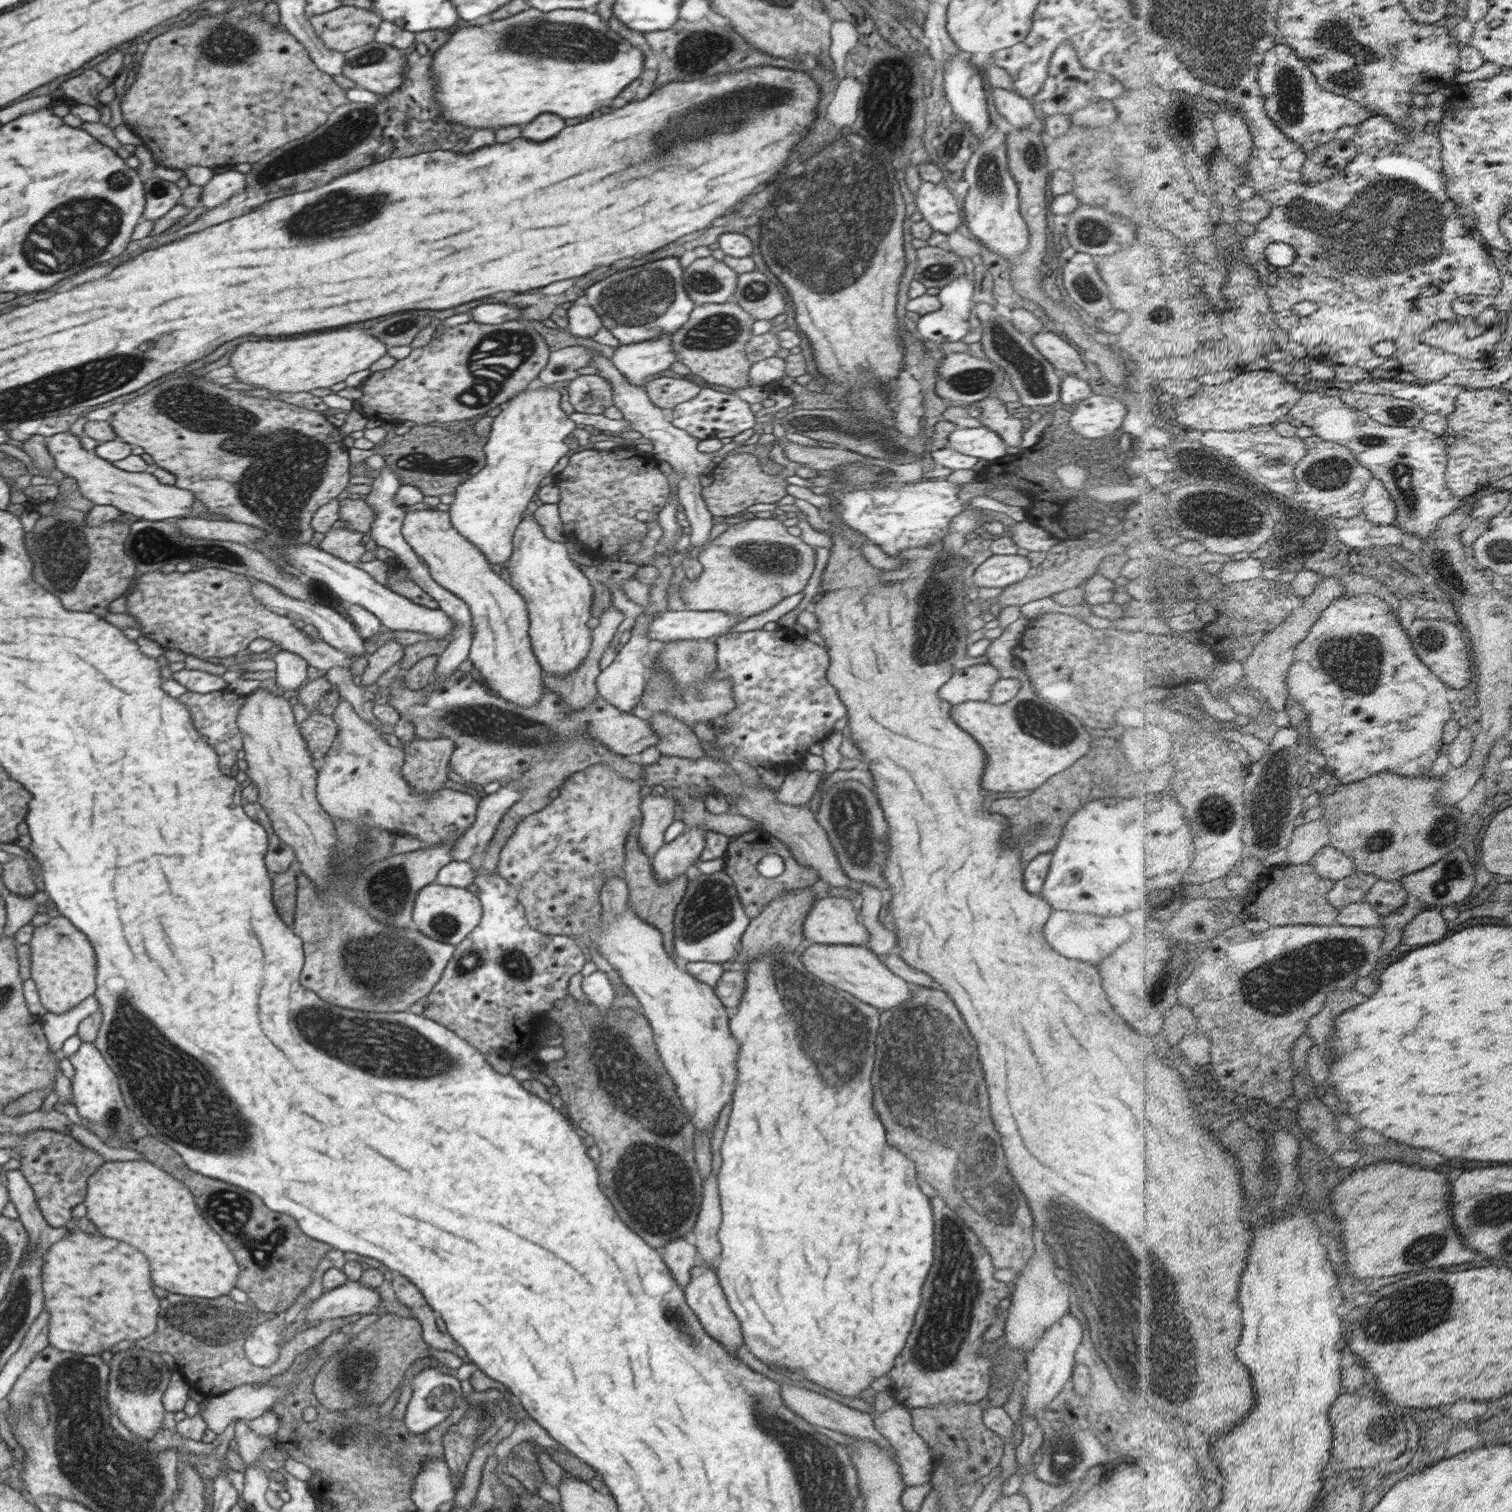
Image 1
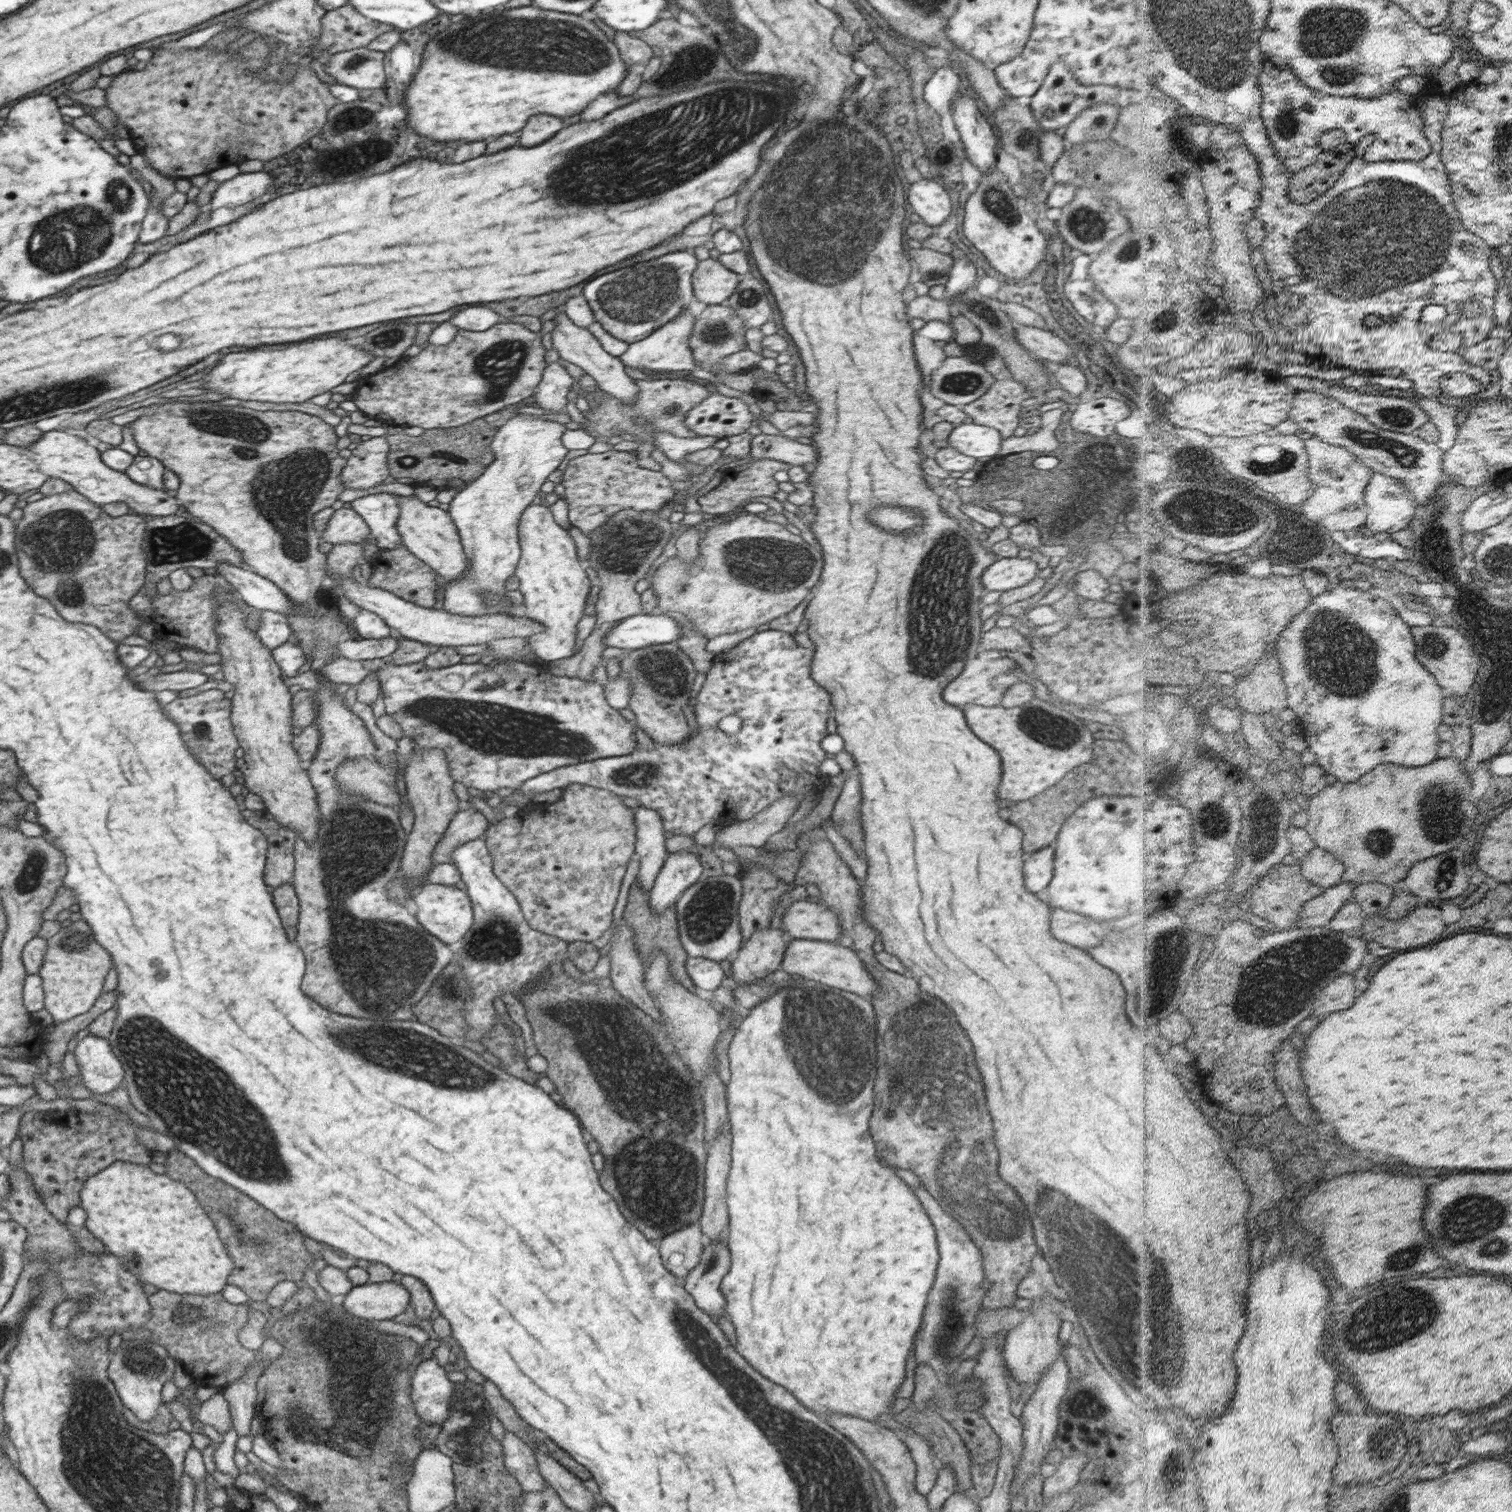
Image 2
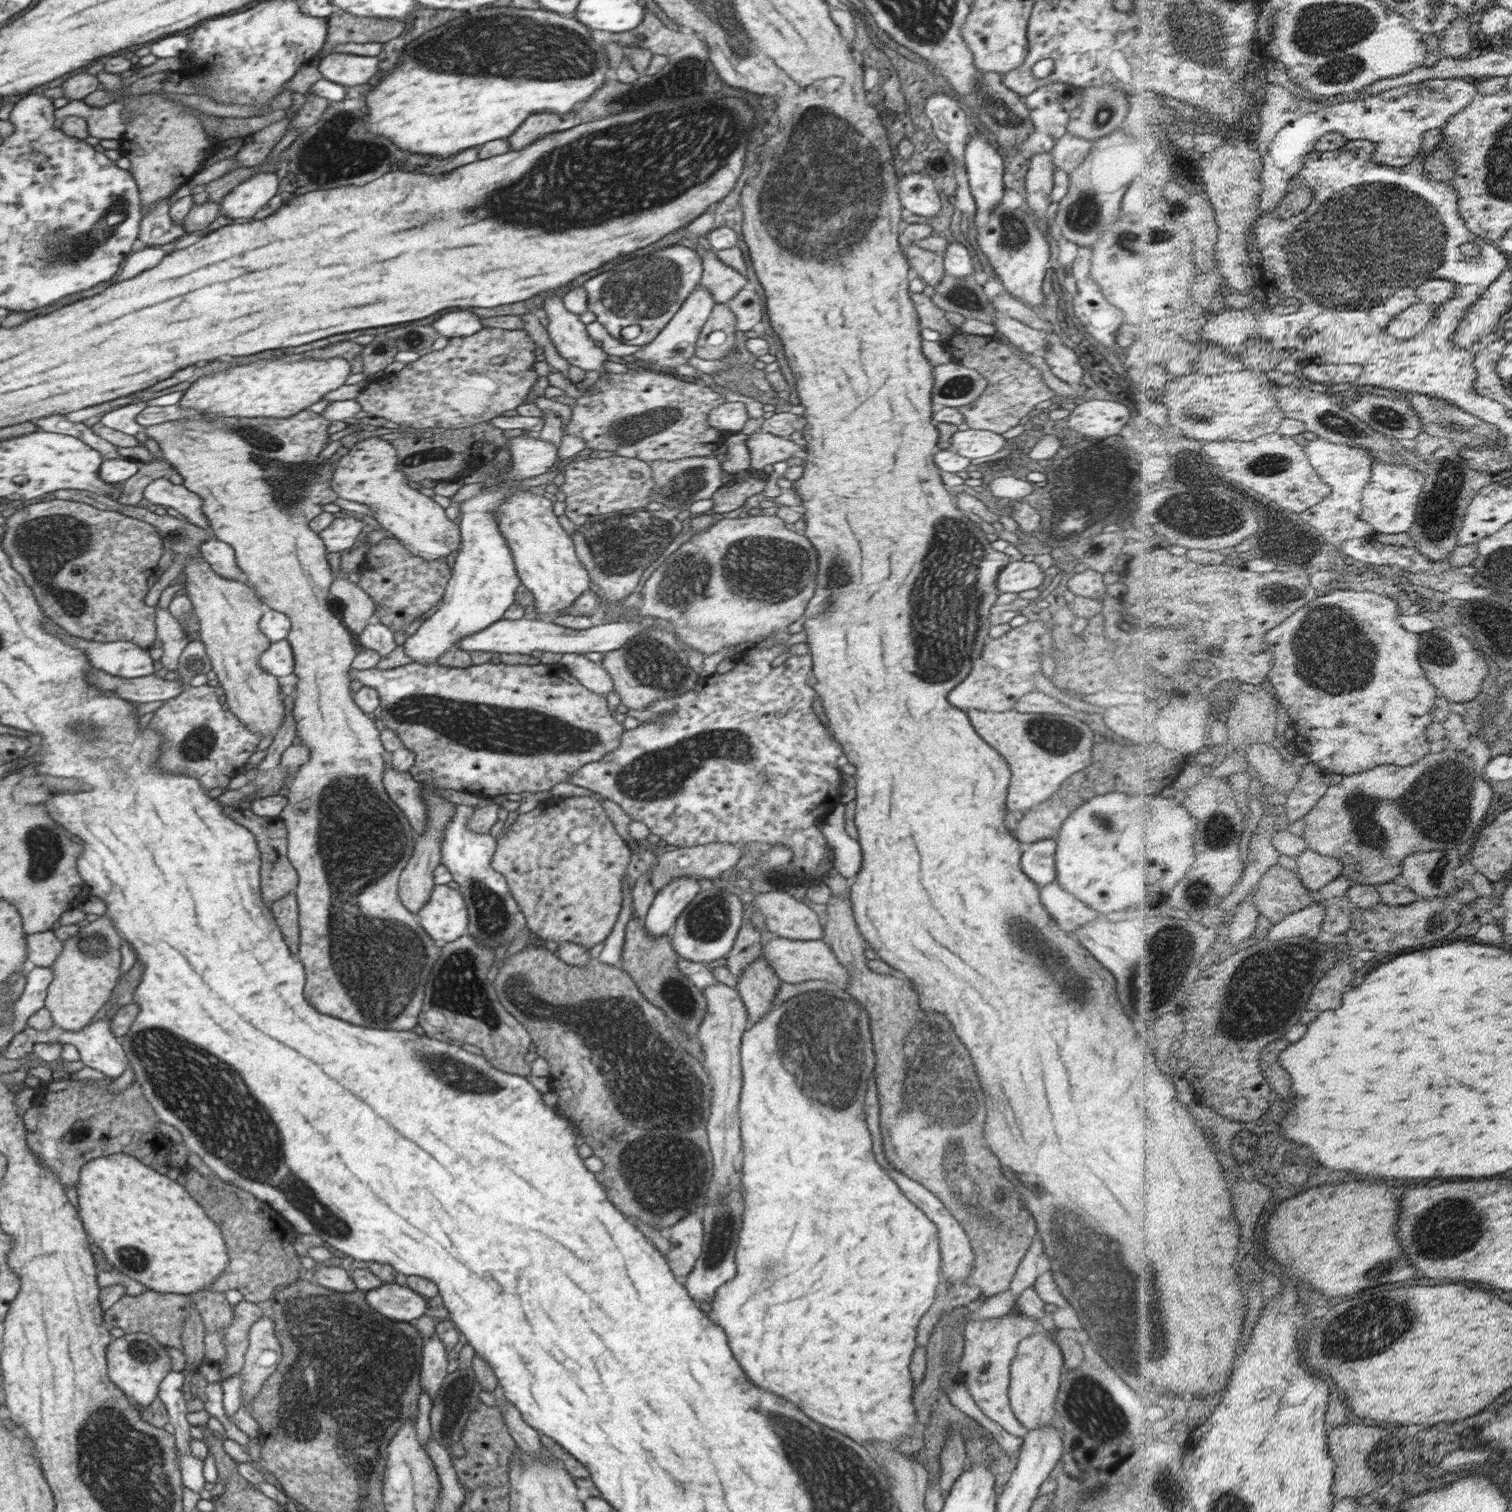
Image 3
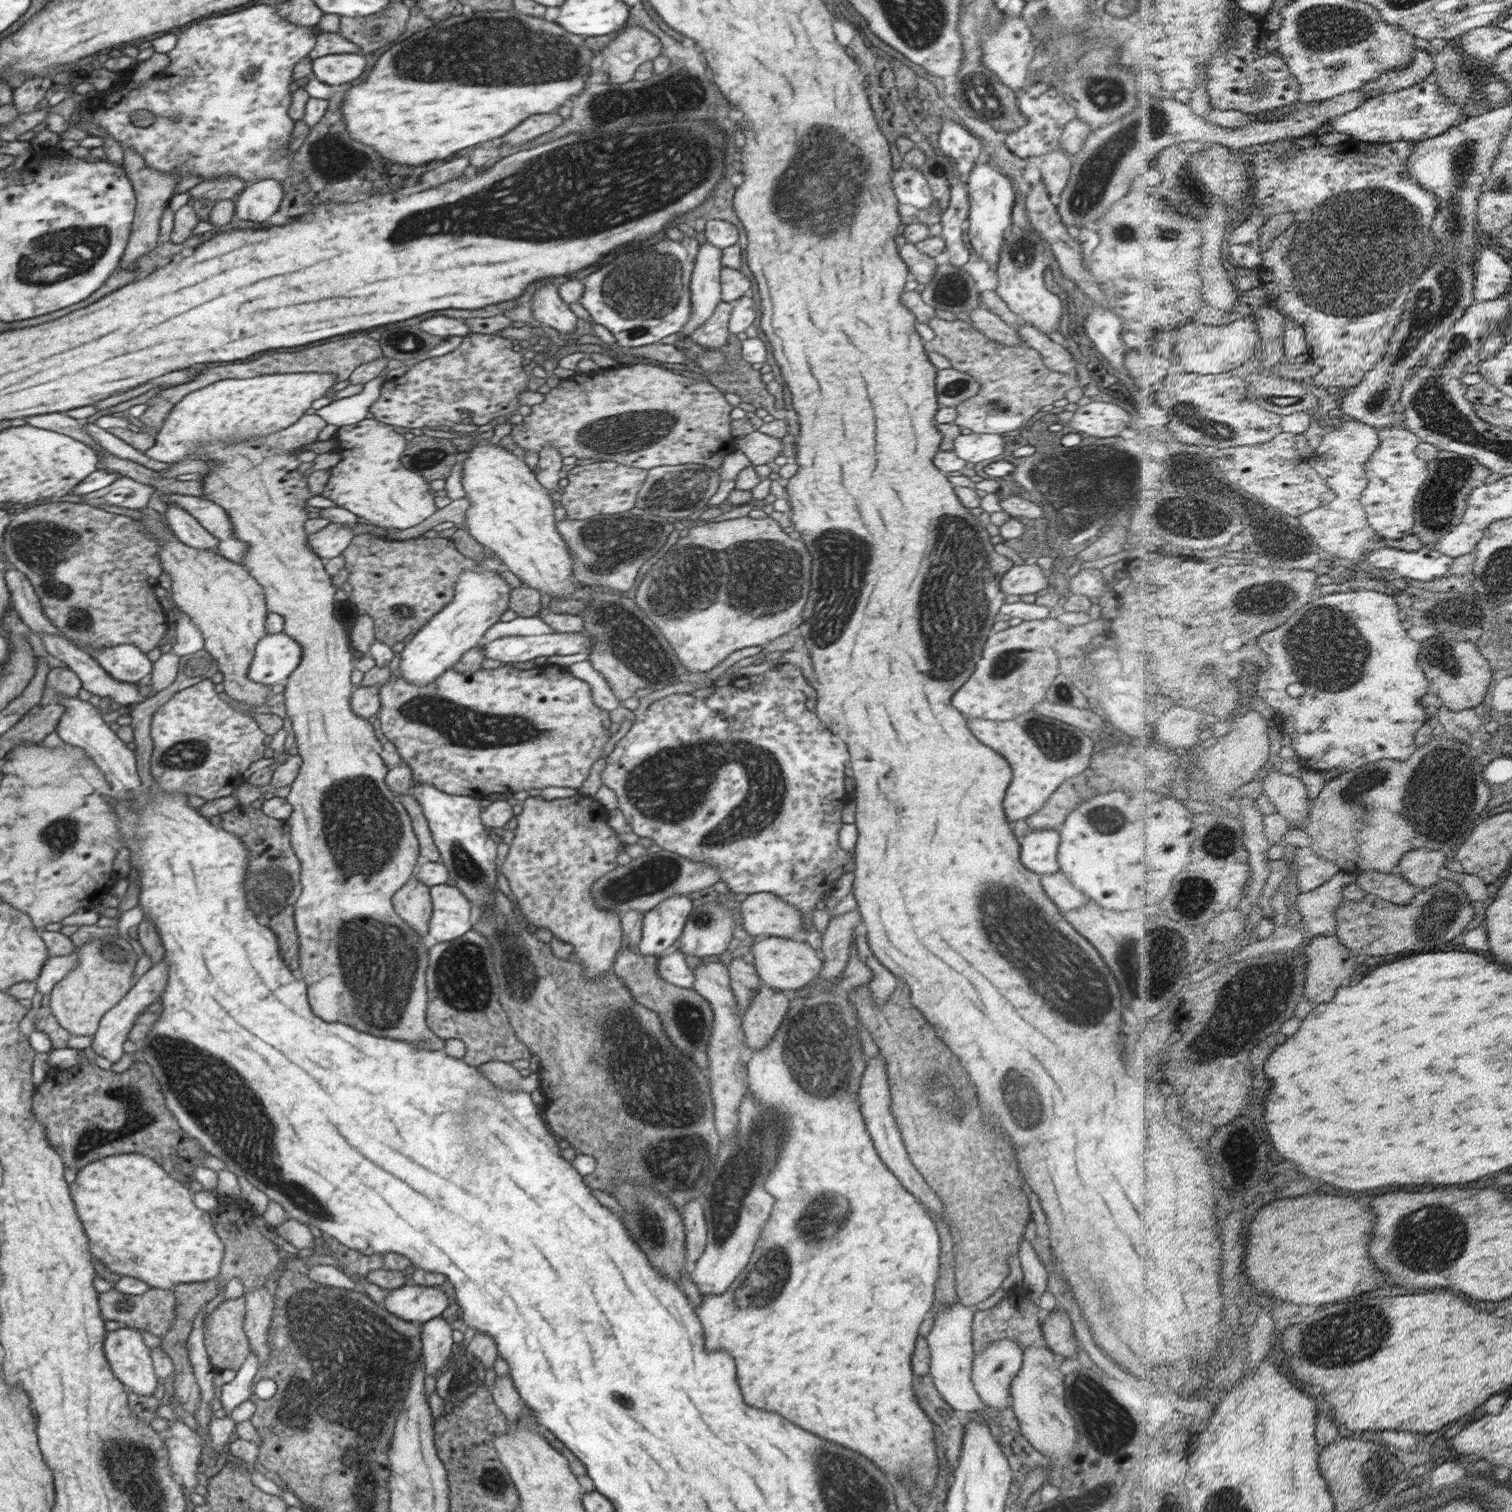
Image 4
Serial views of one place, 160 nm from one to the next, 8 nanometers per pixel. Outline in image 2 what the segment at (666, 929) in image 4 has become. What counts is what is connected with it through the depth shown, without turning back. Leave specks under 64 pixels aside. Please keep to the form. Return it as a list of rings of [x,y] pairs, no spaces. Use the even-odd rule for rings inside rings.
[[[680,850],[668,853],[663,868],[648,892],[648,907],[655,913],[665,912],[690,885],[698,882],[702,869],[696,852]]]

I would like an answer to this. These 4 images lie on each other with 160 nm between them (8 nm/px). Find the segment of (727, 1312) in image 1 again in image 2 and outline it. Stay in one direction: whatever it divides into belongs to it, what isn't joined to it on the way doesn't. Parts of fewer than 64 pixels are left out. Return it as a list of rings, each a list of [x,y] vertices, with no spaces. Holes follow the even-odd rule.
[[[727,1226],[722,1231],[722,1241],[705,1240],[698,1266],[683,1280],[684,1287],[695,1300],[696,1306],[712,1316],[715,1321],[720,1315],[726,1317],[726,1299],[721,1291],[721,1282],[731,1267],[728,1237]]]

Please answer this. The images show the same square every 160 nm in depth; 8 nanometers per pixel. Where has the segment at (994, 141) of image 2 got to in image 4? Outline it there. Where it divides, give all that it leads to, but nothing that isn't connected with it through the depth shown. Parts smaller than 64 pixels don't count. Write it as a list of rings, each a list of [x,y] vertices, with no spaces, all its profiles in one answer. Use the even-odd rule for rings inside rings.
[[[978,163],[974,165],[971,173],[968,175],[968,181],[966,183],[968,192],[968,201],[970,201],[971,207],[969,208],[969,227],[965,231],[965,237],[970,239],[970,242],[974,248],[974,252],[981,256],[988,262],[991,270],[997,270],[998,263],[1000,262],[1000,253],[1002,250],[1002,245],[1004,244],[1005,232],[1013,224],[1011,219],[1014,201],[1019,191],[1015,191],[1013,187],[1013,182],[1010,182],[1006,174],[1002,174],[999,170],[998,165],[989,163]]]

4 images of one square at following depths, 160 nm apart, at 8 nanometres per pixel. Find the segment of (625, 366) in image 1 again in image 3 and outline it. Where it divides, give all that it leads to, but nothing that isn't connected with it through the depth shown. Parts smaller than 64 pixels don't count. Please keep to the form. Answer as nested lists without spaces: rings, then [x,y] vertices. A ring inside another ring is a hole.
[[[696,285],[693,292],[682,303],[678,312],[670,322],[657,334],[654,341],[644,345],[643,349],[635,352],[636,359],[650,360],[662,368],[676,368],[682,364],[688,364],[688,359],[695,356],[695,347],[701,333],[702,327],[708,320],[715,305],[712,293],[704,285]]]

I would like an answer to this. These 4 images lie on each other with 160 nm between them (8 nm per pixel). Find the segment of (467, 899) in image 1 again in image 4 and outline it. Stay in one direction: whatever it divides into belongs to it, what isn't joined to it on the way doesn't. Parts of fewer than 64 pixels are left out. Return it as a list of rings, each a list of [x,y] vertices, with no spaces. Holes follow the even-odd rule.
[[[437,884],[429,888],[433,913],[426,943],[431,947],[460,938],[473,928],[473,909],[458,887]]]

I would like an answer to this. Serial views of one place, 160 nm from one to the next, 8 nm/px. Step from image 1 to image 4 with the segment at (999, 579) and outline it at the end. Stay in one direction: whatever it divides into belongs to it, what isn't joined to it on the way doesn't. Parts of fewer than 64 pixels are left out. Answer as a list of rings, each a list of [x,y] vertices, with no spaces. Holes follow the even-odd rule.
[[[1038,564],[1012,565],[999,580],[999,590],[1010,596],[1036,595],[1048,588],[1049,579]]]

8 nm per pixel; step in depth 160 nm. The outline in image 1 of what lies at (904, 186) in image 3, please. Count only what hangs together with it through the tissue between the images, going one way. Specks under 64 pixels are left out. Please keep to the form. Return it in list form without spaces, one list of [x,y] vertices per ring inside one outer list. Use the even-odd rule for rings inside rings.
[[[922,181],[922,185],[914,194],[916,210],[922,214],[932,230],[948,235],[962,224],[958,197],[942,184]]]

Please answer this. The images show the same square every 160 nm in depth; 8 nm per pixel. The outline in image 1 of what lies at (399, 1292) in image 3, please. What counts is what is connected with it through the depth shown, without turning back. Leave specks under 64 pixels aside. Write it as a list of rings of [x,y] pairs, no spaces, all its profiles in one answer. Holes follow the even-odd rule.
[[[347,1281],[344,1285],[325,1290],[313,1303],[310,1303],[306,1310],[300,1315],[299,1319],[304,1318],[306,1322],[314,1322],[316,1320],[328,1320],[333,1318],[344,1318],[344,1316],[352,1316],[353,1314],[371,1314],[376,1312],[379,1304],[382,1302],[382,1296],[375,1287],[364,1286],[360,1281]]]

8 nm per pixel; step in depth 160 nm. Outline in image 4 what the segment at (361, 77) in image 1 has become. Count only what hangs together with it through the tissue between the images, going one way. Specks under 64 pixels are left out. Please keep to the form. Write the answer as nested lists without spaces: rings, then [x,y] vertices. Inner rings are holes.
[[[328,54],[314,59],[312,74],[314,78],[329,86],[341,85],[356,81],[365,74],[368,60],[364,55],[356,54]]]

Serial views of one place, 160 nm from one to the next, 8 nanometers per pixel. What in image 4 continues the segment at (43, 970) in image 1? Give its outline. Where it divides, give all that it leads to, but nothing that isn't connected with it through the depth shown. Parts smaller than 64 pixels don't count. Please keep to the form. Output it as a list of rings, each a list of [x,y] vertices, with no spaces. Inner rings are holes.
[[[94,939],[84,943],[79,950],[78,964],[50,992],[50,1010],[58,1025],[72,1036],[96,1035],[104,1014],[118,1005],[133,987],[132,974],[139,956],[134,949],[116,952],[110,960],[104,952],[106,942]]]

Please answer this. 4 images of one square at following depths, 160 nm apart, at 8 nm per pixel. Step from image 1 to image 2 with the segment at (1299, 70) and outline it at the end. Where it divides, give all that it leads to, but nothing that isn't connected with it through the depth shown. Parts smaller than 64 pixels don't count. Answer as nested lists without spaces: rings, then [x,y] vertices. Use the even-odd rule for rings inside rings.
[[[1280,56],[1266,59],[1261,85],[1265,93],[1264,116],[1270,138],[1277,146],[1277,154],[1285,160],[1287,170],[1294,175],[1320,158],[1324,152],[1322,136],[1337,128],[1345,131],[1348,140],[1354,144],[1360,144],[1365,136],[1375,134],[1374,144],[1368,147],[1368,160],[1374,162],[1422,161],[1434,152],[1433,144],[1425,133],[1427,120],[1418,110],[1420,104],[1424,107],[1432,99],[1423,90],[1415,96],[1398,90],[1374,99],[1333,96],[1304,83]]]

